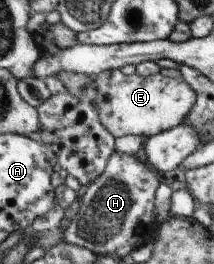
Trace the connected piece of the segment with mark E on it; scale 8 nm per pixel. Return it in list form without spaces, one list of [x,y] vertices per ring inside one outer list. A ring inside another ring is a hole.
[[[116,69],[103,72],[99,76],[87,76],[65,70],[61,72],[59,80],[75,96],[83,94],[89,82],[97,82],[99,86],[97,106],[101,122],[117,140],[128,135],[143,136],[149,140],[161,132],[176,128],[186,121],[197,100],[197,92],[194,92],[183,78],[169,78],[159,73],[149,77],[139,76],[137,73],[127,76]]]

